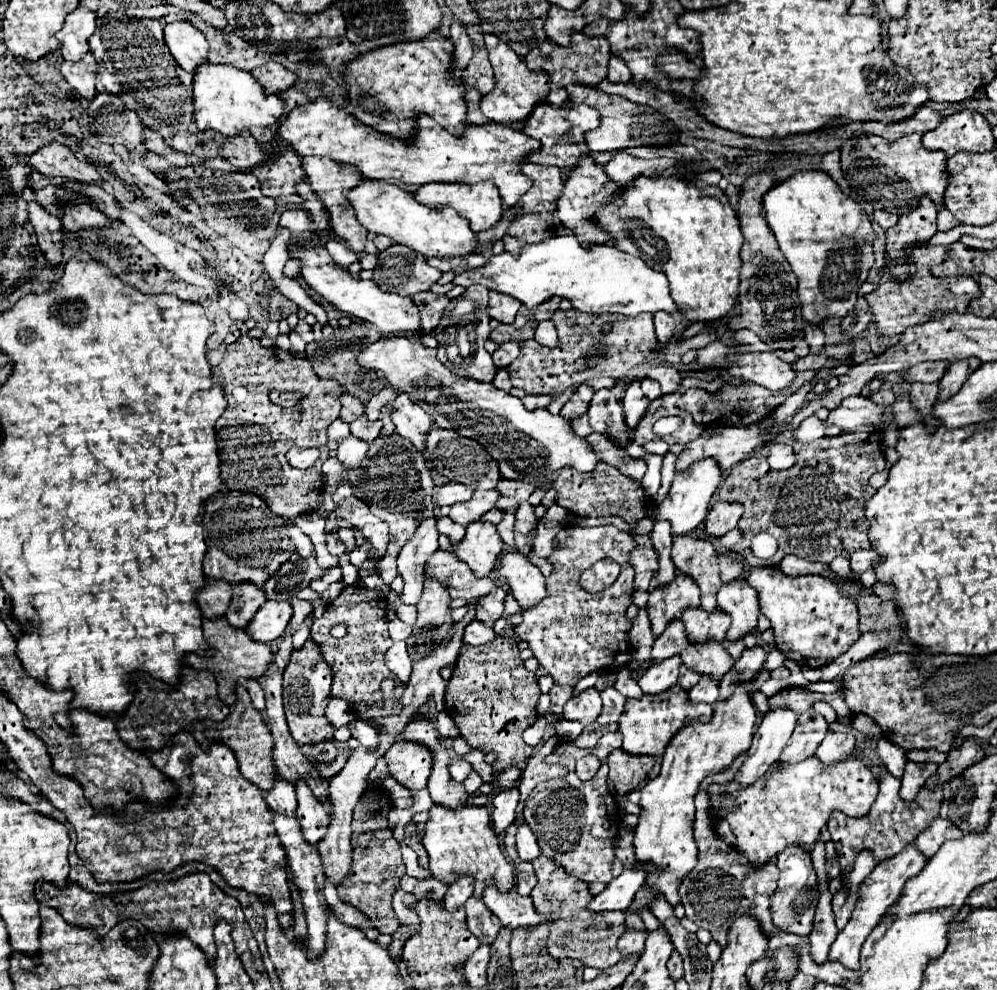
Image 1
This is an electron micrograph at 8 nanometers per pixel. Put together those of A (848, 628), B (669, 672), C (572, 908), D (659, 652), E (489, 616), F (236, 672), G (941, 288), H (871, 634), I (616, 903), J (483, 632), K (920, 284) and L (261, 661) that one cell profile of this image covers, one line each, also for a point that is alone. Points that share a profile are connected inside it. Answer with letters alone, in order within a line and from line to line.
A
B
C
D
E
F L
G K
H
I
J

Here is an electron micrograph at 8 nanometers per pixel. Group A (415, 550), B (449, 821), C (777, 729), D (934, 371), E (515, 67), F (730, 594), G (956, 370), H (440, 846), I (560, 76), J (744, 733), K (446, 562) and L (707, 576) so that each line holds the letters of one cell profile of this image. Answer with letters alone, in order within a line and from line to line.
A
B H
C
D
E
F
G
I
J
K
L

